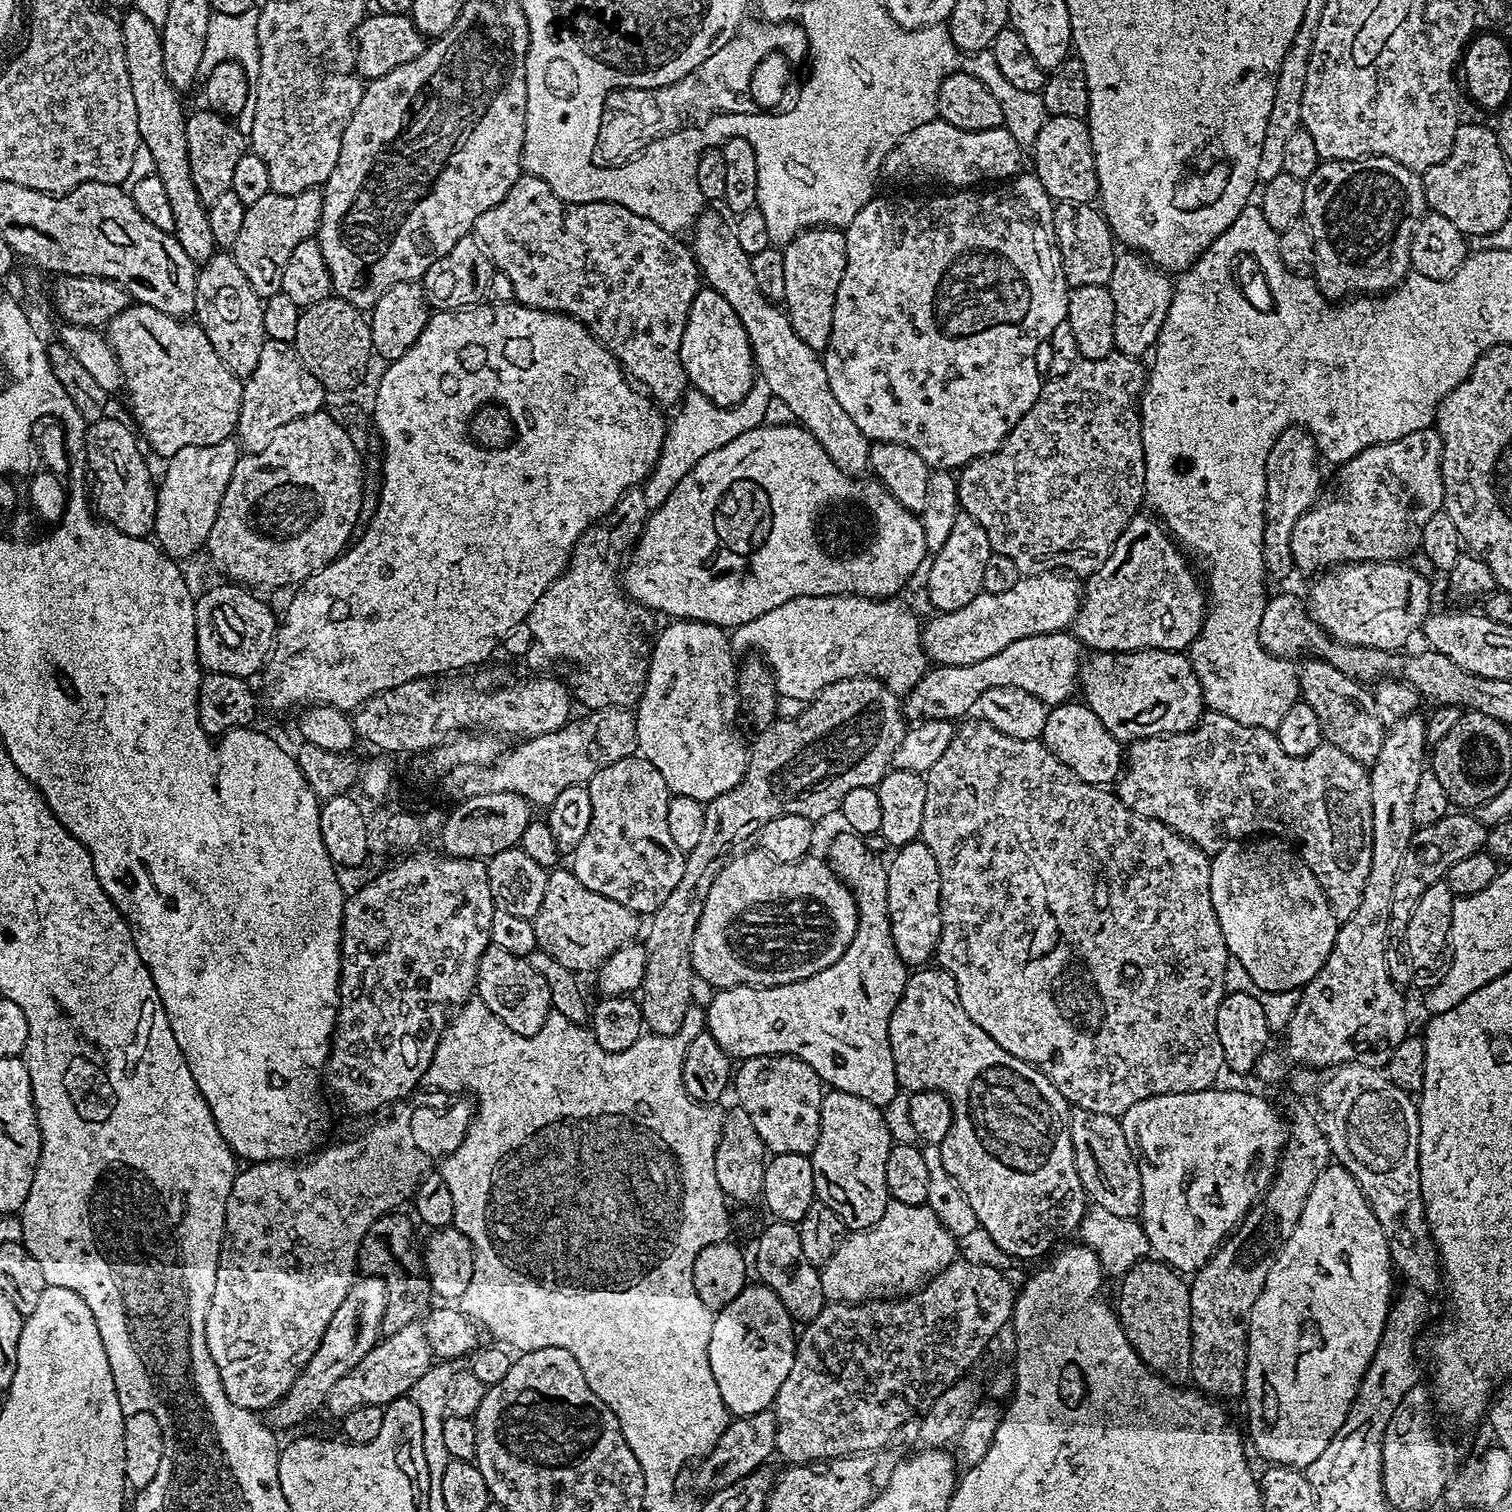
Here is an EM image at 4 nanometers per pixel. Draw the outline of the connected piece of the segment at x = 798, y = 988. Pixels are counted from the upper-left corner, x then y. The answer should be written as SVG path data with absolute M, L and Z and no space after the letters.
M840 830L828 844L828 867L856 899L856 933L842 958L826 966L826 970L798 982L776 984L773 988L739 984L737 988L719 989L706 1008L706 1030L714 1042L718 1042L718 1046L737 1061L743 1062L755 1056L797 1056L806 1062L806 1066L813 1068L829 1089L854 1094L863 1100L876 1096L876 1105L882 1106L884 1094L896 1094L898 1091L888 1027L910 972L892 944L888 917L888 869L885 861L880 861L864 844L867 844L865 837L847 830Z

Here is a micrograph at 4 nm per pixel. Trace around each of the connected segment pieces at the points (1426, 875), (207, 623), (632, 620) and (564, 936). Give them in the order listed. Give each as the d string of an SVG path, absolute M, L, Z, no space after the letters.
M1464 810L1449 811L1447 816L1434 822L1434 826L1415 829L1406 854L1403 855L1397 881L1394 882L1393 909L1390 910L1388 923L1388 939L1392 943L1389 943L1384 950L1388 973L1398 986L1412 984L1412 969L1408 967L1406 953L1399 943L1395 944L1395 940L1396 942L1403 941L1408 919L1418 898L1422 898L1422 894L1426 894L1430 886L1441 883L1447 877L1450 866L1454 866L1454 862L1459 862L1462 858L1470 858L1470 854L1481 851L1487 842L1488 828L1482 821L1476 819L1475 815Z
M220 582L217 588L208 588L204 593L195 597L196 601L196 658L201 669L210 672L221 672L222 674L234 674L235 676L242 676L245 678L252 678L252 675L259 673L265 667L266 661L272 651L273 643L276 639L276 630L278 627L278 616L271 612L262 601L256 596L251 596L251 591L245 590L243 587L237 586L232 582Z
M637 486L626 490L622 498L612 507L607 516L596 521L576 539L572 547L572 556L568 559L568 566L564 573L550 585L534 602L528 612L527 622L533 635L529 648L527 663L537 664L537 669L544 670L547 664L555 660L565 660L576 667L576 673L570 679L574 696L585 705L585 709L615 708L617 706L632 706L644 693L644 682L648 677L648 658L650 655L650 632L648 636L649 609L643 604L629 600L618 587L618 573L622 568L622 561L626 554L636 547L644 524L650 515L646 506L643 487Z
M557 866L548 872L542 906L538 906L532 925L539 951L562 962L566 970L592 974L606 958L610 958L610 954L614 954L614 950L637 939L640 920L637 913L629 912L626 906L614 902L614 898L586 890L586 886L582 886L582 882L578 882L576 875L567 867Z

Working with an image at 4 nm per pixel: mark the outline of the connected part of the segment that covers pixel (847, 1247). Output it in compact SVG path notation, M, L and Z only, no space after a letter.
M889 1199L882 1218L872 1228L852 1230L841 1239L830 1262L820 1269L822 1294L825 1301L843 1302L849 1306L877 1298L900 1298L917 1292L933 1276L953 1263L958 1256L958 1240L947 1232L927 1204L907 1204Z

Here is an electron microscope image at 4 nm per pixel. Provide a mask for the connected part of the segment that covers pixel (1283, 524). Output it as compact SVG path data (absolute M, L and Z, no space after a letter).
M1293 426L1282 430L1266 458L1266 498L1264 499L1264 566L1273 577L1284 576L1293 571L1290 538L1294 526L1302 514L1306 514L1317 503L1316 495L1320 492L1320 456L1315 436L1303 426Z

